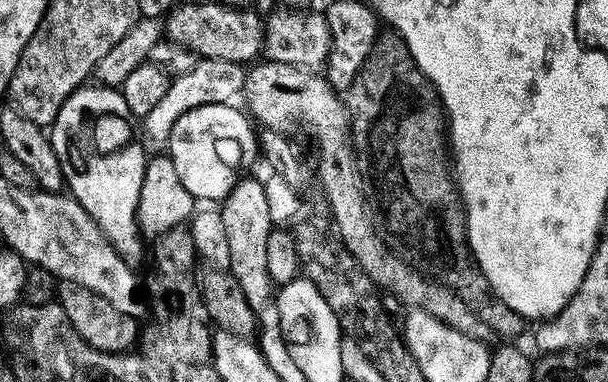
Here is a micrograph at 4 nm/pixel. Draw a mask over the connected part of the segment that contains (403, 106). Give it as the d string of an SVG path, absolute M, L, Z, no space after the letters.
M391 30L381 31L377 35L374 46L366 58L366 62L360 68L360 72L354 78L352 85L348 87L346 107L348 110L348 123L352 134L352 146L356 153L356 168L360 172L360 187L364 189L364 198L368 201L368 211L372 219L375 220L377 228L380 229L380 235L392 245L395 251L401 253L408 263L415 264L417 268L427 272L433 280L439 280L447 288L455 290L462 298L462 302L466 302L466 306L470 306L470 310L474 310L478 314L478 318L482 318L482 322L486 322L486 326L490 326L490 330L497 337L508 336L504 338L516 338L512 336L522 335L524 327L526 327L524 317L512 310L510 306L506 306L506 302L496 295L491 285L488 284L488 279L484 276L483 269L477 263L472 253L471 245L468 244L468 221L464 214L464 202L460 199L460 190L456 187L456 177L453 169L450 167L450 145L446 139L444 105L440 103L440 96L436 92L435 86L429 82L426 74L422 74L422 70L414 62L410 50L406 46L406 42L401 36L397 36Z

